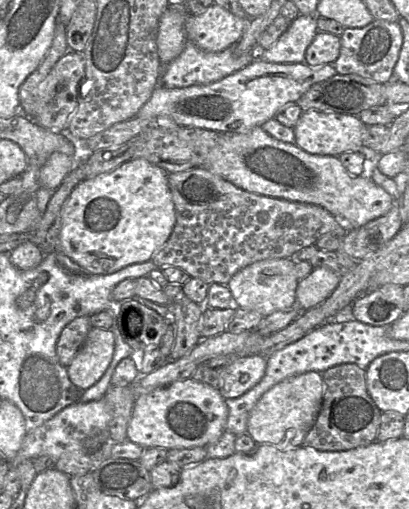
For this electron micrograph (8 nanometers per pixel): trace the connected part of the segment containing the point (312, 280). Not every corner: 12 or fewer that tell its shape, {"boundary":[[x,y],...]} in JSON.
{"boundary":[[328,268],[313,269],[299,280],[296,306],[321,304],[341,277]]}

